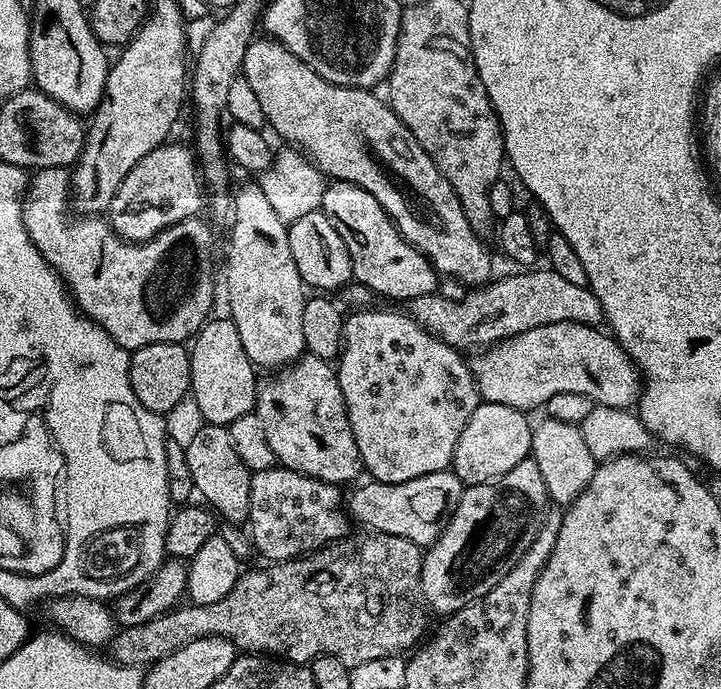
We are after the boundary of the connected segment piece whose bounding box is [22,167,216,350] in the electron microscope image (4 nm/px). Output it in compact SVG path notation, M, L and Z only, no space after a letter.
M67 167L35 169L23 201L22 222L30 234L30 242L38 246L42 258L60 275L77 309L102 326L118 346L135 350L151 344L184 344L208 323L216 300L216 232L207 219L200 220L201 217L195 215L149 240L123 240L103 215L74 214L70 207Z

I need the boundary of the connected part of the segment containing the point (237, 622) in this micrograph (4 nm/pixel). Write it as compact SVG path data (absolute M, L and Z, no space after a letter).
M371 530L361 532L361 536L343 536L341 540L334 540L306 556L272 562L264 566L268 568L256 568L253 572L245 571L237 578L233 589L213 604L188 602L150 622L120 628L110 645L111 659L125 668L143 669L174 654L174 650L207 636L226 638L244 654L267 654L285 662L303 665L319 656L332 655L351 666L370 662L373 658L399 656L415 649L425 639L424 627L428 624L420 594L422 548L409 538L394 534Z

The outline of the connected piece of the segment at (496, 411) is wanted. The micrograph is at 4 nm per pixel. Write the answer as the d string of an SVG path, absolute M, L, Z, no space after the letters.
M481 402L470 414L462 434L458 434L458 446L454 446L451 470L464 486L488 484L502 478L518 462L529 459L533 425L519 408Z

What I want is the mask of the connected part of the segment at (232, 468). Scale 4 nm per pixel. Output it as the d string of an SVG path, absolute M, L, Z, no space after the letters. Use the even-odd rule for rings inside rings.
M201 423L200 429L184 444L186 463L190 465L192 487L199 499L216 513L221 521L243 525L250 514L250 478L252 473L238 458L234 442L223 424ZM204 499L204 500L203 500Z

